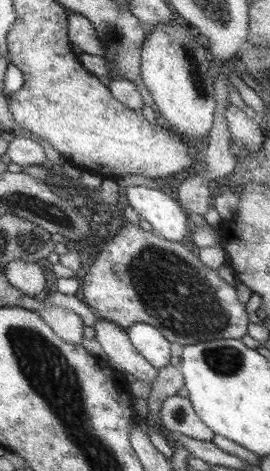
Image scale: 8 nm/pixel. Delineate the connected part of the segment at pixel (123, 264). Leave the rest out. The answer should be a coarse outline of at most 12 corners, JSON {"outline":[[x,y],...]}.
{"outline":[[125,221],[82,282],[97,317],[182,345],[246,306],[186,246]]}

